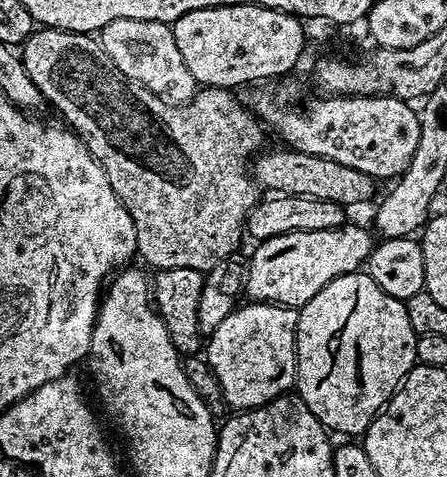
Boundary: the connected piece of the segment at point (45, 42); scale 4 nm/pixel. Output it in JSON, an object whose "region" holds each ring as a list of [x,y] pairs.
{"region":[[[36,29],[21,46],[21,61],[25,64],[25,72],[29,72],[29,80],[33,80],[33,84],[37,84],[37,88],[43,93],[44,99],[48,103],[52,102],[63,113],[62,121],[83,141],[85,148],[97,160],[99,169],[105,172],[113,192],[117,192],[117,196],[123,201],[123,206],[129,212],[131,223],[137,232],[137,254],[140,259],[143,257],[149,265],[155,266],[156,271],[169,268],[193,268],[210,272],[218,262],[225,261],[238,248],[239,241],[245,238],[247,216],[257,203],[257,196],[255,196],[257,186],[249,173],[249,159],[260,149],[259,130],[261,131],[261,126],[250,109],[244,105],[242,107],[231,95],[234,93],[230,89],[221,86],[199,88],[192,93],[186,104],[172,104],[156,94],[154,89],[147,87],[146,90],[143,86],[130,86],[126,82],[126,80],[128,81],[126,77],[119,78],[119,70],[115,67],[118,66],[116,59],[103,51],[102,46],[94,37],[74,34],[68,30]]]}

